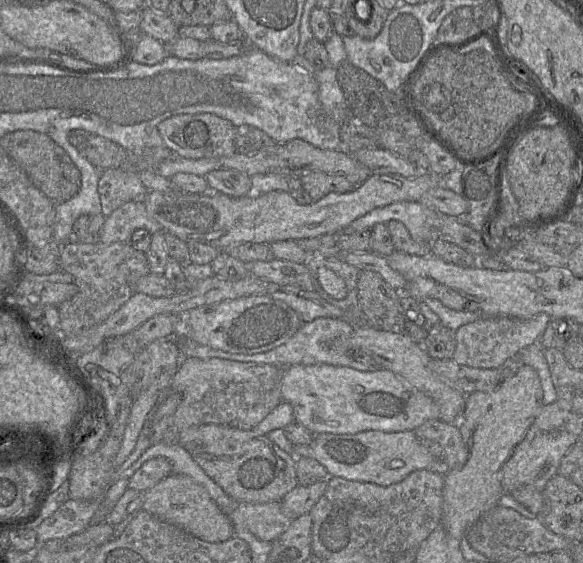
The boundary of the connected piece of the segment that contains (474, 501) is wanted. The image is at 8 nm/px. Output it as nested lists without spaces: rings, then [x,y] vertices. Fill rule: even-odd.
[[[523,365],[497,388],[490,391],[476,391],[466,395],[463,417],[458,423],[466,449],[466,460],[460,466],[449,470],[443,477],[443,512],[442,525],[455,539],[461,540],[467,529],[480,516],[498,504],[503,494],[500,483],[502,466],[512,454],[514,448],[522,441],[525,434],[539,415],[543,407],[543,389],[537,371]]]

